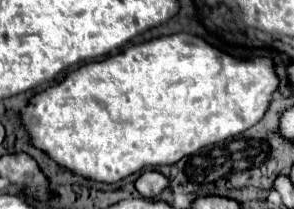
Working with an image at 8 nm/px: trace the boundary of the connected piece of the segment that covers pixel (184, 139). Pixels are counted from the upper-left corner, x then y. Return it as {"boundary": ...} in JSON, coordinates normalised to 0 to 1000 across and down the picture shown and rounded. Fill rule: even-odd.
{"boundary":[[[602,158],[602,167],[568,167],[568,177],[534,177],[534,187],[514,187],[514,196],[493,196],[480,215],[452,215],[439,234],[418,234],[412,254],[384,263],[384,273],[364,273],[350,292],[310,292],[296,311],[276,311],[269,330],[241,340],[221,359],[221,378],[180,416],[160,416],[153,435],[139,445],[119,445],[105,464],[105,483],[85,502],[85,522],[71,531],[71,598],[85,608],[85,636],[99,636],[99,684],[146,722],[153,742],[167,742],[167,761],[180,761],[201,799],[255,828],[255,837],[276,837],[289,856],[310,856],[310,866],[344,866],[344,876],[398,876],[466,818],[480,818],[486,799],[520,799],[520,789],[588,789],[602,780],[609,761],[690,713],[690,703],[711,703],[738,675],[759,675],[772,656],[793,656],[793,646],[813,646],[827,636],[833,617],[847,617],[854,598],[867,598],[908,531],[915,512],[915,483],[922,483],[922,455],[942,435],[942,359],[935,359],[935,330],[929,330],[929,292],[922,282],[901,282],[901,273],[874,273],[874,282],[806,282],[806,273],[786,273],[772,254],[752,254],[745,234],[718,225],[711,206],[697,206],[690,187],[663,177],[663,167],[643,167],[643,158]]]}

